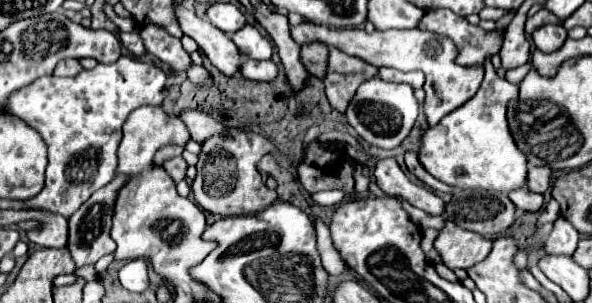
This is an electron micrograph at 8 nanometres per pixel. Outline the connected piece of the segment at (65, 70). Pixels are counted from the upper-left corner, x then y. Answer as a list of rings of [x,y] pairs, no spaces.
[[[66,60],[56,66],[54,76],[76,76],[80,70],[82,70],[82,66],[78,64],[78,60]]]

